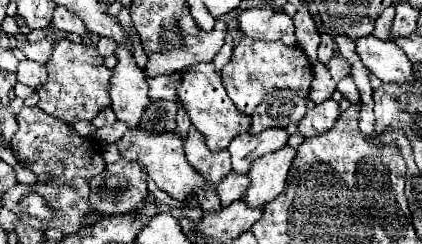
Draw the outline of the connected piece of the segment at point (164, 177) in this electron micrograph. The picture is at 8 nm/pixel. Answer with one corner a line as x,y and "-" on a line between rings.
126,132
118,142
116,142
120,156
124,160
140,160
146,170
148,176
156,182
156,186
160,190
164,190
166,194
170,194
174,200
186,200
190,196
196,194
196,190
206,188
206,180
200,176
200,172
188,164
184,150
182,150
182,140
176,134
164,132
164,134
150,134
150,132

